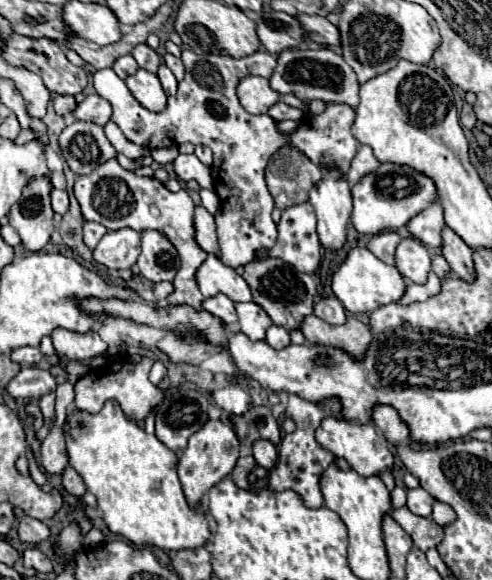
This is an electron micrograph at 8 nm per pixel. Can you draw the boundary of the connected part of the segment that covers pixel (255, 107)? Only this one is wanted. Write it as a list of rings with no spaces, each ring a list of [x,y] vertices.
[[[247,76],[237,86],[237,96],[241,100],[241,106],[249,114],[267,114],[267,110],[279,102],[281,94],[271,90],[267,78],[259,76]]]

